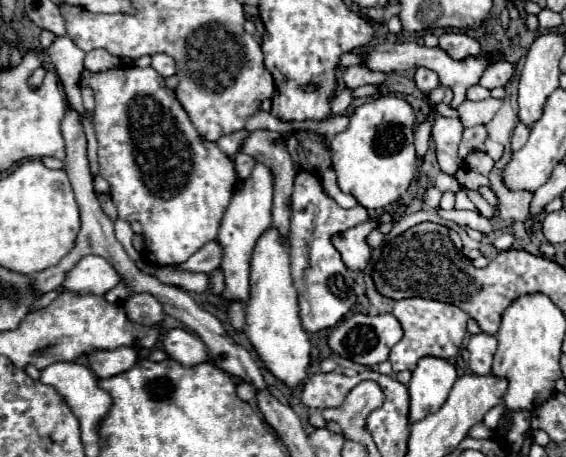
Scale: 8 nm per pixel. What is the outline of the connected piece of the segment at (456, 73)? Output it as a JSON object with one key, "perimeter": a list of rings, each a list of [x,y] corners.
{"perimeter":[[[384,43],[384,45],[376,45],[374,49],[368,49],[368,53],[370,53],[370,59],[366,61],[366,65],[372,71],[386,71],[386,73],[396,71],[396,73],[402,73],[402,71],[406,71],[410,67],[426,67],[426,69],[436,71],[438,77],[440,77],[440,83],[454,89],[454,99],[452,99],[450,107],[458,107],[464,101],[462,95],[466,93],[466,89],[480,81],[480,75],[486,71],[486,67],[502,59],[502,53],[496,51],[496,53],[476,55],[476,57],[468,55],[468,57],[456,61],[446,51],[442,51],[440,47],[426,47],[426,45],[418,45],[418,43],[394,43],[394,45]]]}

